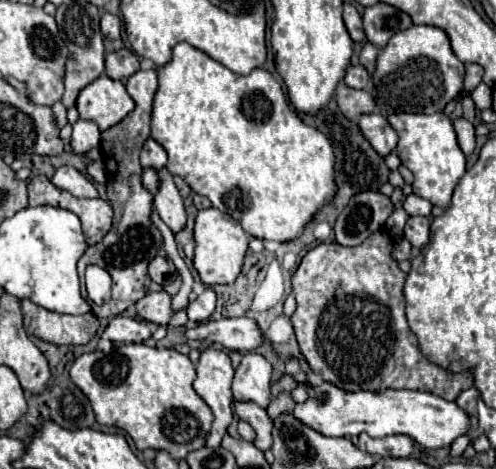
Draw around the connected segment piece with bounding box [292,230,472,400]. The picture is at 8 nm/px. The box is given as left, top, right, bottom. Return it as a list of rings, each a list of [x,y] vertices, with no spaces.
[[[386,230],[374,232],[358,246],[342,246],[338,242],[332,242],[320,244],[310,250],[292,276],[292,290],[298,302],[298,308],[292,314],[292,324],[300,350],[314,372],[346,390],[380,392],[386,388],[410,388],[432,392],[444,400],[456,400],[460,392],[472,386],[472,376],[468,372],[446,372],[444,368],[430,364],[420,354],[416,336],[408,328],[404,314],[404,280],[406,274],[392,258],[392,238]]]

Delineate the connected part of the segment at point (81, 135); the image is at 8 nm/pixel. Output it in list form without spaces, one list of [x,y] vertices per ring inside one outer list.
[[[76,120],[74,124],[74,132],[72,132],[72,148],[74,152],[78,154],[84,154],[88,152],[90,148],[98,146],[100,144],[100,130],[98,130],[98,124],[92,122],[92,120]]]

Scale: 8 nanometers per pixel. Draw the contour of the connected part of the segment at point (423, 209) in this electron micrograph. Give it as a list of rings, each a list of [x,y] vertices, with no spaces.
[[[410,194],[406,196],[404,200],[404,210],[410,214],[410,216],[428,216],[430,210],[432,210],[432,204],[416,194]]]

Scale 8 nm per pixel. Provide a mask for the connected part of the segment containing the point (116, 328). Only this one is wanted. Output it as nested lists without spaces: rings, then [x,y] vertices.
[[[128,316],[112,318],[106,330],[102,332],[102,338],[110,342],[146,342],[150,336],[152,332],[146,322],[140,322]]]

